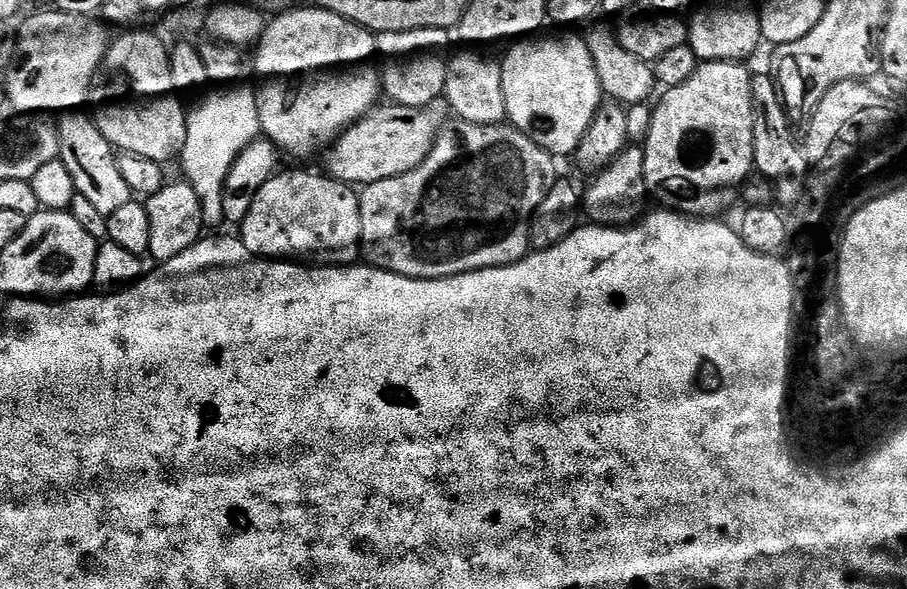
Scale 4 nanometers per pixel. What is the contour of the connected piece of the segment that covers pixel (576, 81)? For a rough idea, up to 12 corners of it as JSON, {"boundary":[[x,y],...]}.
{"boundary":[[516,42],[511,127],[571,157],[602,106],[587,43]]}

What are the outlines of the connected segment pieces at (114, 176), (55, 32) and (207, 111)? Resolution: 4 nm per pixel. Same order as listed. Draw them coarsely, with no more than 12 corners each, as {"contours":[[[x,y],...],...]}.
{"contours":[[[91,115],[59,121],[59,160],[111,218],[133,199]],[[73,13],[17,29],[8,100],[68,114],[94,92],[110,35]],[[257,93],[205,95],[187,113],[178,164],[205,221],[224,216],[224,184],[261,135]]]}

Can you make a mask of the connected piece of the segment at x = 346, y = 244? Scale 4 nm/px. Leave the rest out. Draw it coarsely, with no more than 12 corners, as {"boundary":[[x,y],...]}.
{"boundary":[[316,172],[255,189],[239,243],[261,258],[362,256],[357,189]]}

